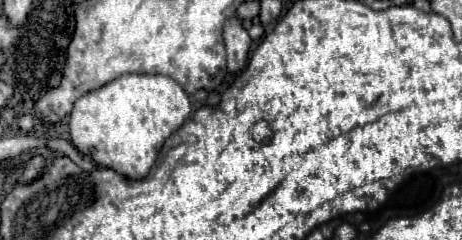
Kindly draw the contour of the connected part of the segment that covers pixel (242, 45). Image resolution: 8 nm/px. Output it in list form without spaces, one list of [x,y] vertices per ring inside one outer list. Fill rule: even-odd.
[[[239,18],[227,20],[223,28],[223,38],[225,38],[225,52],[227,52],[227,70],[229,72],[243,70],[251,48],[251,38],[247,30],[241,26]]]

